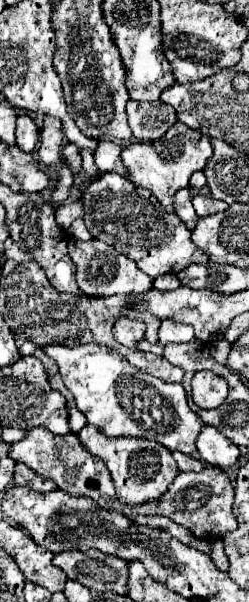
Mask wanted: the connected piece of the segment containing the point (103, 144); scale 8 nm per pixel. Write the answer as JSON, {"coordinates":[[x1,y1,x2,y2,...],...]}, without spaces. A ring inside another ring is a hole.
{"coordinates":[[99,140,97,152,95,152,95,164,99,172,117,172,123,178,127,178,127,168,121,162,121,146,117,146,111,140]]}

